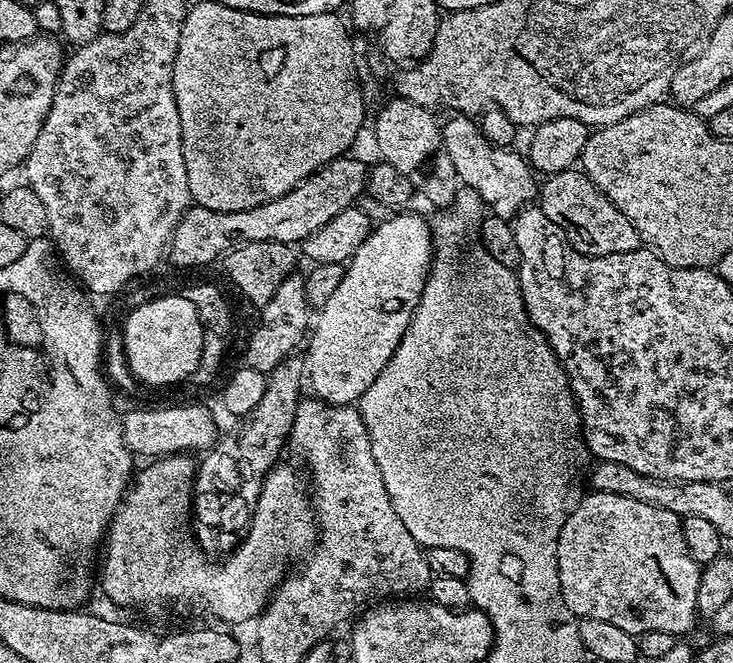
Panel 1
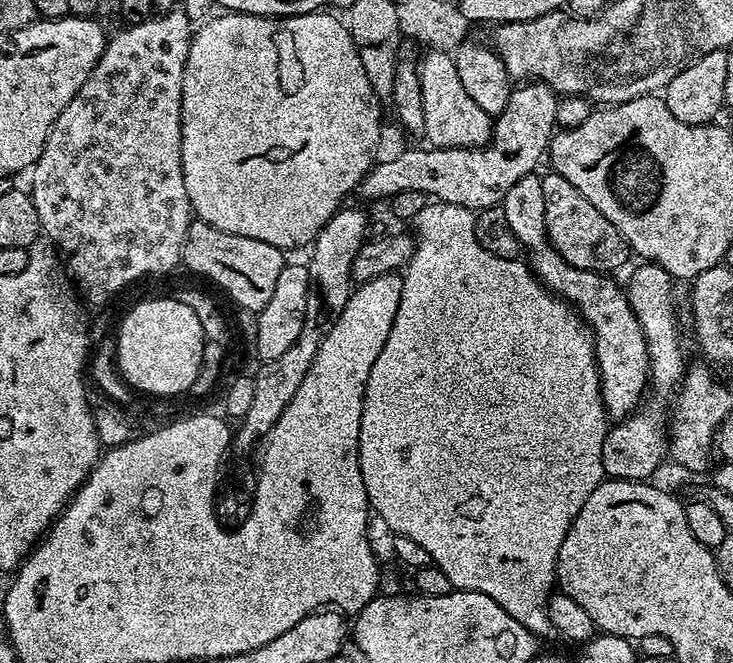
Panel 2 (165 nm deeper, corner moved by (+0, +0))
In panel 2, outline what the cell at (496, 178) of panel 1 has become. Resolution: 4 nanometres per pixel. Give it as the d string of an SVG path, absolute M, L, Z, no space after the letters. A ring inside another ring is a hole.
M428 50L424 56L424 61L420 60L418 64L418 73L421 82L421 94L424 99L425 108L425 130L423 135L428 138L427 143L434 148L483 148L489 140L492 139L493 117L486 114L486 110L482 110L482 106L478 106L478 102L474 102L474 98L470 98L470 94L466 94L466 86L462 86L462 78L458 78L458 70L456 69L455 59L447 51L444 50Z

